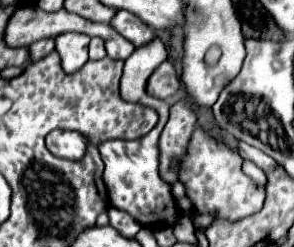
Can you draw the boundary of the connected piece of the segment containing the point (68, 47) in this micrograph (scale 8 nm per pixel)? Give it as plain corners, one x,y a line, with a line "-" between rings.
62,33
56,37
56,51
62,61
64,73
80,71
88,61
90,37
84,33

